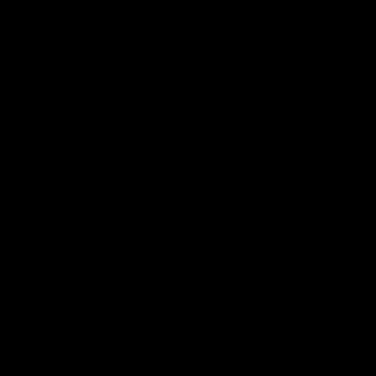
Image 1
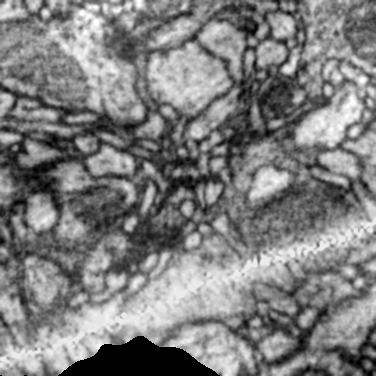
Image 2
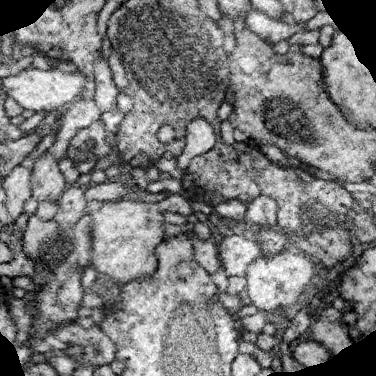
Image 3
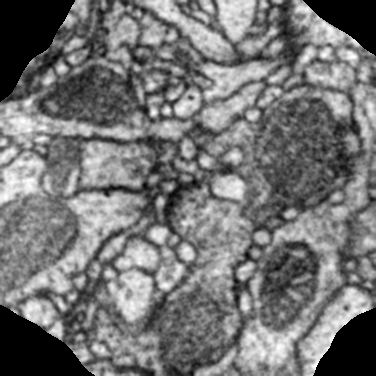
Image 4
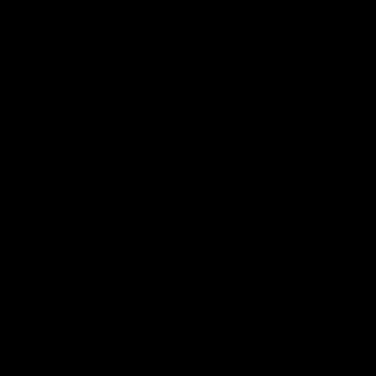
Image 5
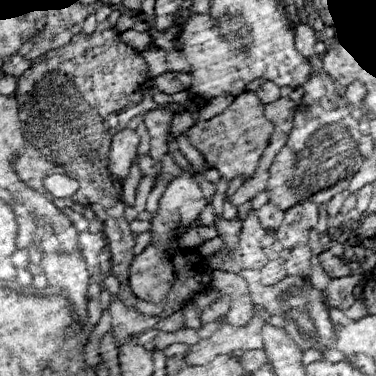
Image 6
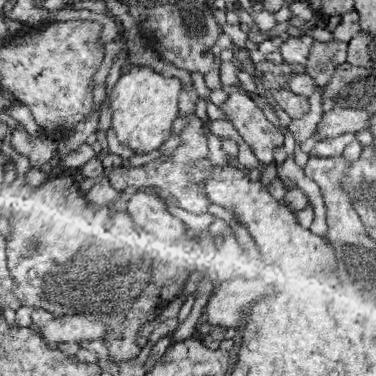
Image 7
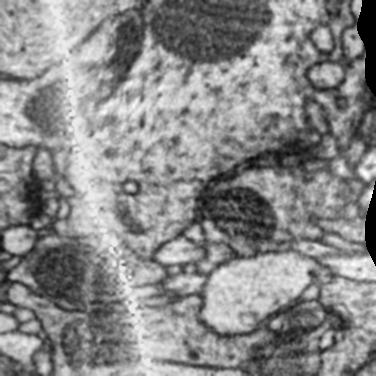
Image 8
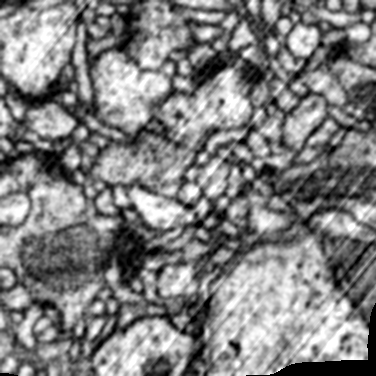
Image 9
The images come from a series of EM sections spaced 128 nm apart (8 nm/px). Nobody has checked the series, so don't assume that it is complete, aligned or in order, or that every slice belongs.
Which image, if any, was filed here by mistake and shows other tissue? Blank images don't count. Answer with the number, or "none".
8

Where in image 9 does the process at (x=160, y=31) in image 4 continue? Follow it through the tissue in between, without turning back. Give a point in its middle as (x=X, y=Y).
(x=304, y=39)

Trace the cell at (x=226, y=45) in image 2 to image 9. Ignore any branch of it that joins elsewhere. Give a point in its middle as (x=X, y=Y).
(x=321, y=82)

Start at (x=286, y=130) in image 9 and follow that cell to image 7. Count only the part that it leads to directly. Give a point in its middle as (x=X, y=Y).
(x=340, y=120)

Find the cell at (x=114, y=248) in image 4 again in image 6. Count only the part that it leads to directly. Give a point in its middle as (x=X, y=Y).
(x=166, y=82)

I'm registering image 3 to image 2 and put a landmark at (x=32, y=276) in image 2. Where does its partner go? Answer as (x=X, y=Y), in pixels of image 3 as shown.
(x=362, y=243)

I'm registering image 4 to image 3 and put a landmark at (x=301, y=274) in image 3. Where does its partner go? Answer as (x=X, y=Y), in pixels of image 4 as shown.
(x=134, y=333)

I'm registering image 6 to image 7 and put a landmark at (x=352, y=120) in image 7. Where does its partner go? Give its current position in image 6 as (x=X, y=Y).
(x=277, y=338)

